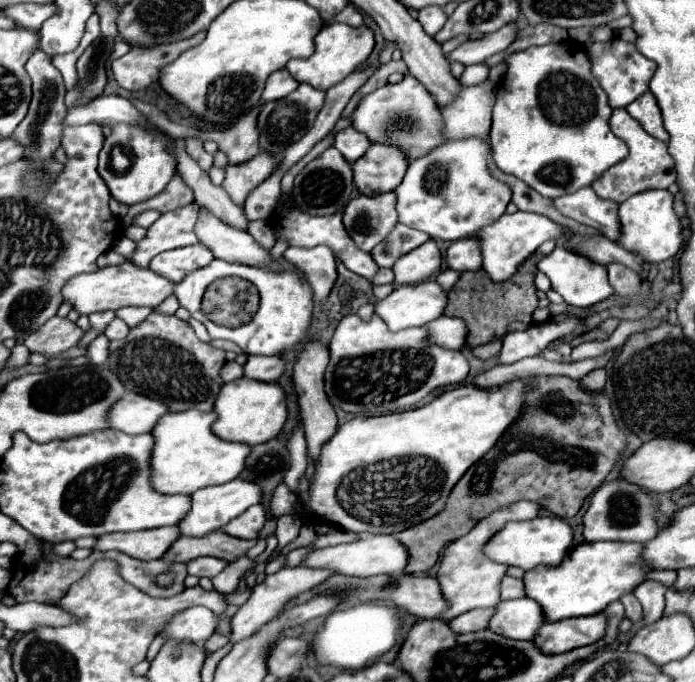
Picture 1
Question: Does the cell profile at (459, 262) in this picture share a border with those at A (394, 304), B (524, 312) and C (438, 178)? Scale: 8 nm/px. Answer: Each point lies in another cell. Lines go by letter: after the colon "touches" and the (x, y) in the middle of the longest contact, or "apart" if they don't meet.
A: apart
B: touches (470, 270)
C: touches (461, 239)

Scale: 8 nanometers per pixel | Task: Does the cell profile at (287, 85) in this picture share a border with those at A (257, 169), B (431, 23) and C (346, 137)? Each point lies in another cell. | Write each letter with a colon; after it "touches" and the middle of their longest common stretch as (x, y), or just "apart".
A: apart
B: apart
C: apart

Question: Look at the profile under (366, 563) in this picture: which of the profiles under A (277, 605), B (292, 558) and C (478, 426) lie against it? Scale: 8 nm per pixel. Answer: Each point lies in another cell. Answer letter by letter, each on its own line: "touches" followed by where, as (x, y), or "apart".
A: touches (317, 568)
B: touches (304, 556)
C: touches (382, 534)

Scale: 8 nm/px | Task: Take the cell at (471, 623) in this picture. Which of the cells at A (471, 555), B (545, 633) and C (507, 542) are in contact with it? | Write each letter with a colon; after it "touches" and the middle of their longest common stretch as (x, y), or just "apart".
A: touches (470, 610)
B: apart
C: apart

